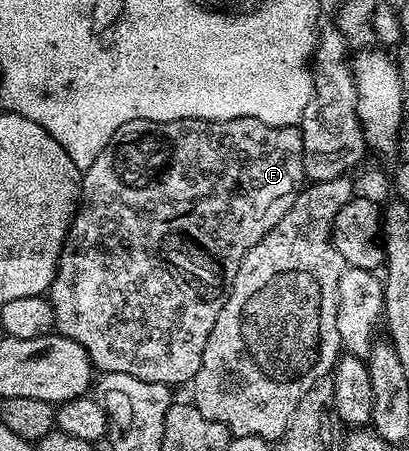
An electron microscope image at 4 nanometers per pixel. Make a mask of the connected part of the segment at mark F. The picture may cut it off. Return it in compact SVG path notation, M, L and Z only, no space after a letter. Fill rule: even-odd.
M239 117L229 121L206 119L174 119L173 121L131 121L118 131L102 147L98 159L82 173L82 204L68 228L64 250L56 265L56 274L46 294L52 308L52 324L55 332L66 339L74 339L88 353L93 366L101 374L121 373L134 375L134 379L146 379L146 383L162 383L169 387L187 386L202 367L202 351L206 339L218 319L218 311L224 306L224 298L231 286L240 261L290 211L297 193L305 180L303 169L303 141L295 125L274 127L258 119Z

